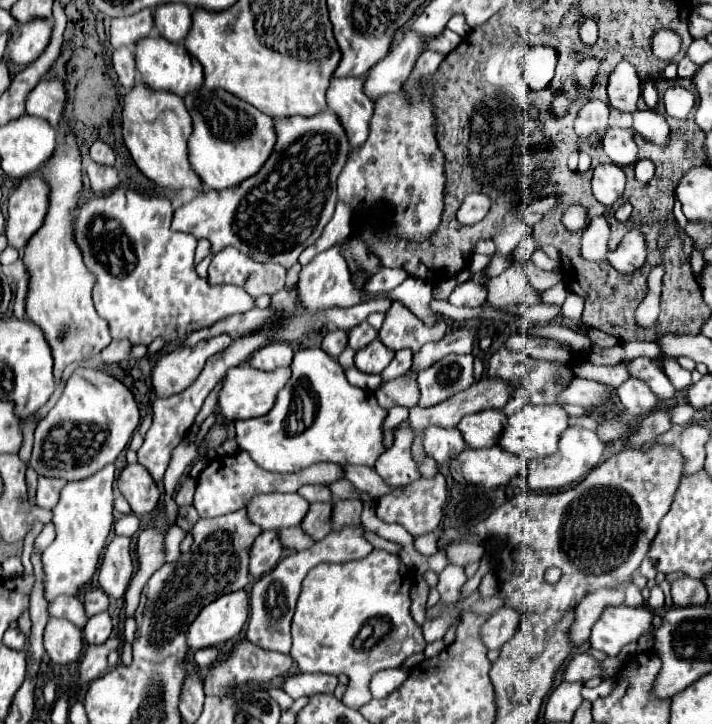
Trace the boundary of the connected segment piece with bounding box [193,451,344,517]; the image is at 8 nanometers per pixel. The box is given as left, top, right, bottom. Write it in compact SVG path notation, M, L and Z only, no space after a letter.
M239 451L234 455L213 459L201 472L197 478L193 505L200 517L218 517L218 515L226 515L230 511L242 509L244 503L248 503L248 497L256 493L296 493L298 487L306 483L330 485L340 479L344 479L344 469L340 465L326 463L320 467L308 467L304 471L284 475L284 473L272 473L272 471L262 469L247 452Z

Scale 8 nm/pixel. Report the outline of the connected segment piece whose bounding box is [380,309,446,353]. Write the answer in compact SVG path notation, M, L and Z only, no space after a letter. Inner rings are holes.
M410 310L404 311L404 317L386 317L382 329L380 329L380 341L392 349L410 349L412 353L418 353L422 345L430 341L438 341L446 331L446 323L440 323L436 327L426 327Z

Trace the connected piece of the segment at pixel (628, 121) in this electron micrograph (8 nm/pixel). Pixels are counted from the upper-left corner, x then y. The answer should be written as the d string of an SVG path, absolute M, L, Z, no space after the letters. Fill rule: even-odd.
M610 108L610 117L608 124L610 126L618 126L622 128L631 128L633 124L633 116L629 112L621 112L615 108Z

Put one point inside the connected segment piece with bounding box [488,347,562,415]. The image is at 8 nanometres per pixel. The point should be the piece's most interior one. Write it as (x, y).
(536, 378)

